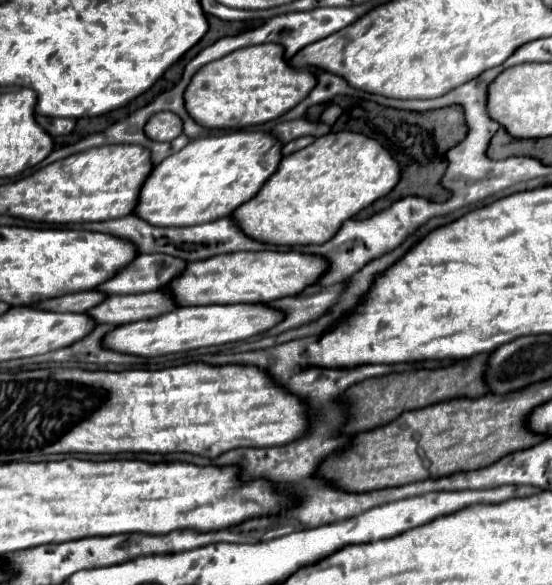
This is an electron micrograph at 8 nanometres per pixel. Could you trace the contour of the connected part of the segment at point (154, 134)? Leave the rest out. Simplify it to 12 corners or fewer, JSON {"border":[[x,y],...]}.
{"border":[[162,111],[148,119],[144,133],[152,141],[172,141],[182,121]]}

